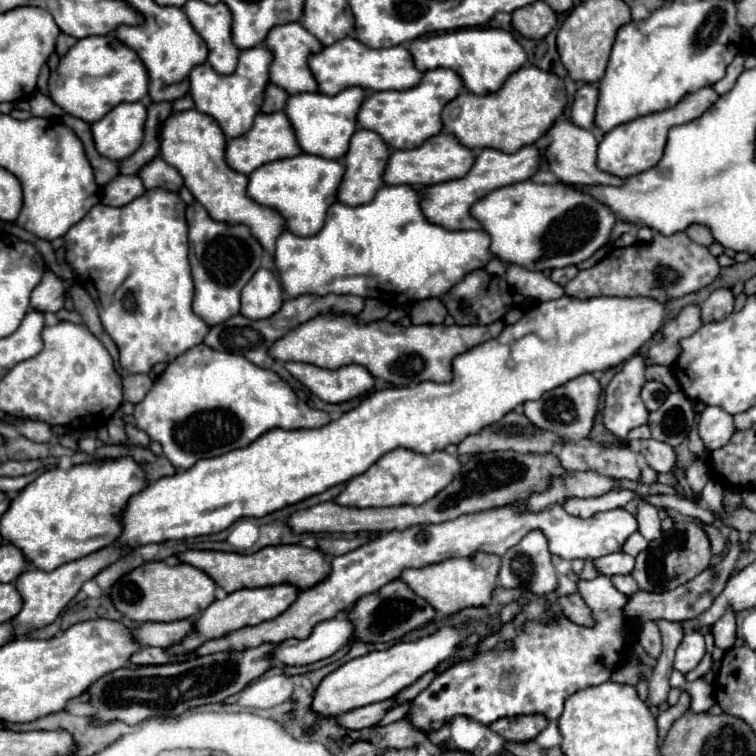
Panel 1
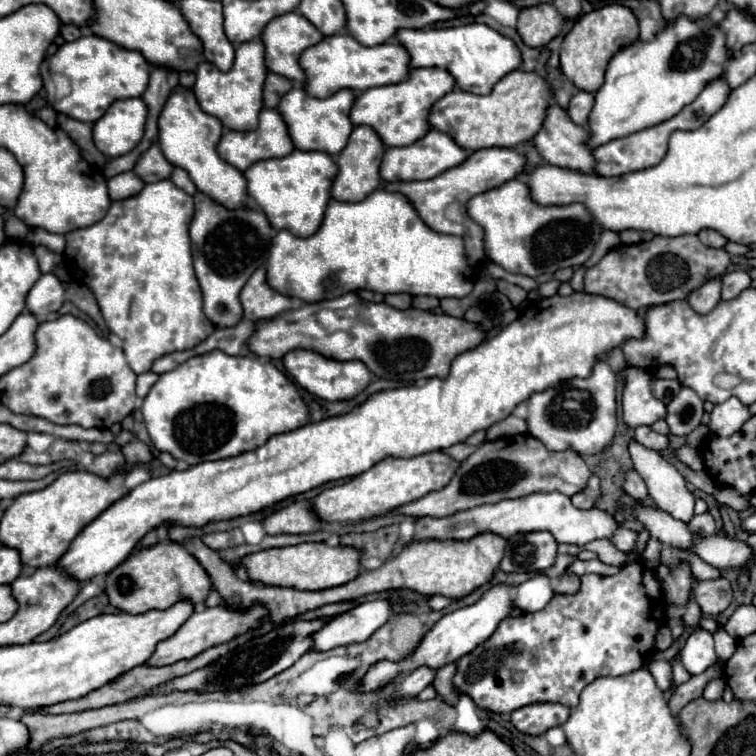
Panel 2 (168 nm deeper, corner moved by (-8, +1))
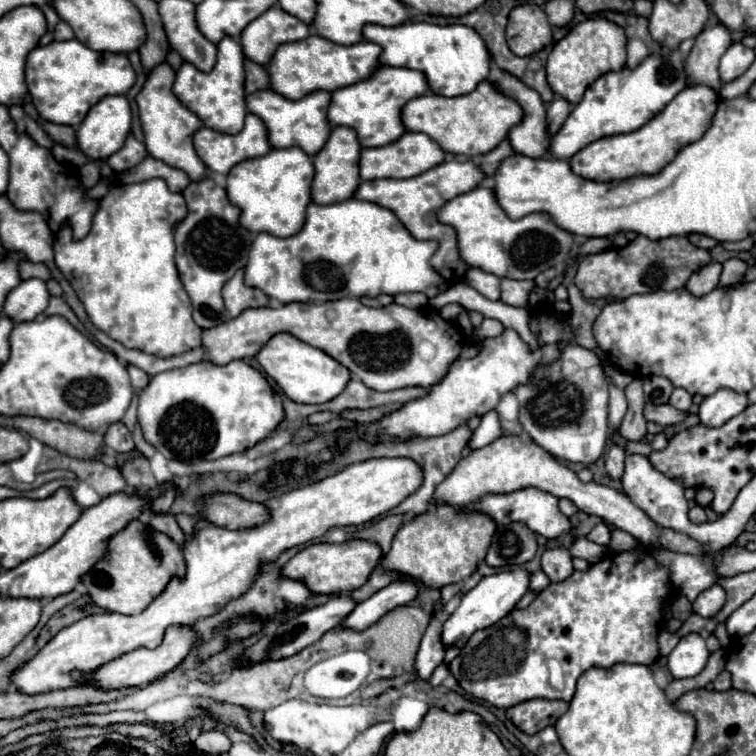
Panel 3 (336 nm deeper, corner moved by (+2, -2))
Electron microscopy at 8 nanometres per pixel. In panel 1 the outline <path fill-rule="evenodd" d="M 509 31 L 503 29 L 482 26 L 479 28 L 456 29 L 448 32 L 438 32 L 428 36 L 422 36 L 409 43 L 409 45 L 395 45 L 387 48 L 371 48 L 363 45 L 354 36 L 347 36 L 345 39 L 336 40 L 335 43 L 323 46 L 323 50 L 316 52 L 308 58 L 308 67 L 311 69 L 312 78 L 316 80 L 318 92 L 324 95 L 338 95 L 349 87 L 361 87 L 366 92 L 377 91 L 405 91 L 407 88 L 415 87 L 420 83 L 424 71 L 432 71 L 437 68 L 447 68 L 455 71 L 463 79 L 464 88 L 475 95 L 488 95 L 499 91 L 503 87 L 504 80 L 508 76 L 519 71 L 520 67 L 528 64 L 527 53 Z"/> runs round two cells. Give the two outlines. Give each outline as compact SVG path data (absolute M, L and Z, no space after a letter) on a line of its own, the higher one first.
M482 26L422 36L409 43L409 51L419 71L432 71L437 68L452 69L463 79L466 90L475 95L488 95L499 91L508 76L528 64L527 53L519 44L518 39L509 31Z
M354 36L336 40L335 43L323 46L323 50L308 58L308 67L312 78L316 80L318 92L324 95L338 95L349 87L361 87L366 92L405 91L420 83L424 72L419 71L409 51L409 45L395 45L387 48L371 48L363 45Z

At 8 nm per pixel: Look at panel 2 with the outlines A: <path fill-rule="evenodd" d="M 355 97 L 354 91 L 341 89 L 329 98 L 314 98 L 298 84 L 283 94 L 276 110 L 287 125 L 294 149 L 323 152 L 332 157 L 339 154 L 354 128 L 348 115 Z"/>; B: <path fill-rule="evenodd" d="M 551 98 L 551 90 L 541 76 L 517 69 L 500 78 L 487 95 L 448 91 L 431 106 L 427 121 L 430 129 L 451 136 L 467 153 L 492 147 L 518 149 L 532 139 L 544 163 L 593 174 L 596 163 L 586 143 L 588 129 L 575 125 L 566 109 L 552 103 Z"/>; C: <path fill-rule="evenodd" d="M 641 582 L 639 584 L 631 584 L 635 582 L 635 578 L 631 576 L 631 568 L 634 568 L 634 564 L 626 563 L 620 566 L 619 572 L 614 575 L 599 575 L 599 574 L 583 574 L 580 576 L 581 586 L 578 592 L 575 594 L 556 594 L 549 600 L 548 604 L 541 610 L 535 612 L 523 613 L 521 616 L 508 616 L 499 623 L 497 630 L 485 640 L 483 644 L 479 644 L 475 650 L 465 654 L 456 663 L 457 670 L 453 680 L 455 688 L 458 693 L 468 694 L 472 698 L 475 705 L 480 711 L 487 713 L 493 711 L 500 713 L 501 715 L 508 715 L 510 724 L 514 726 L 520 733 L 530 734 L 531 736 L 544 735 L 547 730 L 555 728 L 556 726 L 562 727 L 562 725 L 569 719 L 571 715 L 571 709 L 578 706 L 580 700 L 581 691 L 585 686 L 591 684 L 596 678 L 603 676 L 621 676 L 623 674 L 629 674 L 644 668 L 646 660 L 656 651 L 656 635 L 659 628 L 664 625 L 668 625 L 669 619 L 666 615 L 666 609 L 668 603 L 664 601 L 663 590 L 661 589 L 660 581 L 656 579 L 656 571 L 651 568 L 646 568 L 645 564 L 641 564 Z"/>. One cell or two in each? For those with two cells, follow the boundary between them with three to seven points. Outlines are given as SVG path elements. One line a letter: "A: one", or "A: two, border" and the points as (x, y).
A: one
B: two, border (551, 102), (546, 107), (542, 123), (532, 136), (532, 139)
C: two, border (572, 708), (558, 702), (539, 701), (523, 705), (507, 714)

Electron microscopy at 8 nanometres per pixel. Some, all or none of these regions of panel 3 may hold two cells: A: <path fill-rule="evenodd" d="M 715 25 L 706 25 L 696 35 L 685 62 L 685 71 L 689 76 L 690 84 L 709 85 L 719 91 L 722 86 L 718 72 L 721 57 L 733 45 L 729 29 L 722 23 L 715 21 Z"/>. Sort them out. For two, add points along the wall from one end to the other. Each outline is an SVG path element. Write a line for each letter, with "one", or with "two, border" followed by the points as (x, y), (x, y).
A: one

